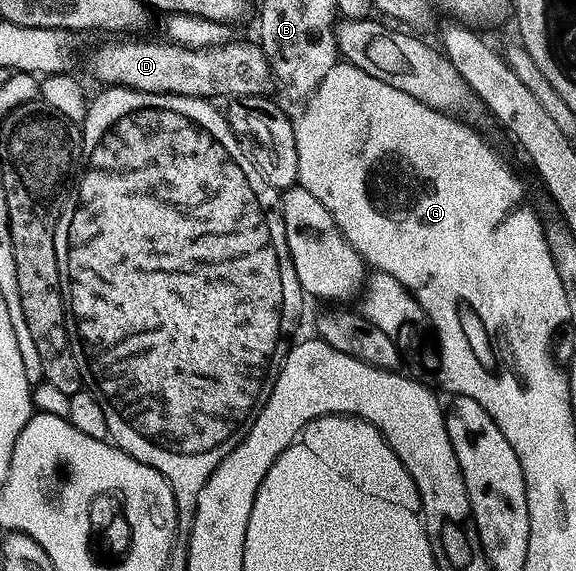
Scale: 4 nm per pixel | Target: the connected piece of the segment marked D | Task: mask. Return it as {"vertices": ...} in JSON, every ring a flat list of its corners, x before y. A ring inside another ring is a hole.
{"vertices":[[114,38,111,44,102,44,94,52,94,76,99,80,99,85,113,86,116,88,131,88,137,92,159,92,160,94,172,94,173,96,200,96,203,98,218,98,214,96,226,96,225,98,241,98,244,96,257,96,267,91,266,87,272,84,272,69,265,52,257,43,254,44,234,44,227,42,216,44,213,48,185,48,183,44,165,42,161,44,158,40,130,40,134,38]]}

